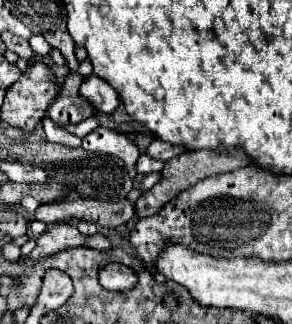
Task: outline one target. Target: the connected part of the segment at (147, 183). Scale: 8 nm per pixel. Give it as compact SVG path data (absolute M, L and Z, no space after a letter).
M147 173L147 175L141 175L139 179L133 179L133 187L135 187L135 189L141 189L141 191L147 191L147 189L151 189L159 179L161 179L159 173Z

